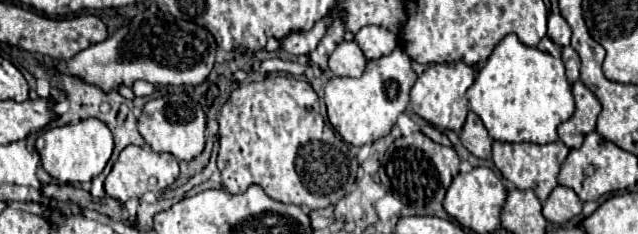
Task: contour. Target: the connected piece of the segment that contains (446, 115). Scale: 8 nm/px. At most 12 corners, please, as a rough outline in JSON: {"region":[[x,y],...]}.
{"region":[[433,64],[409,106],[439,130],[461,132],[475,70]]}

